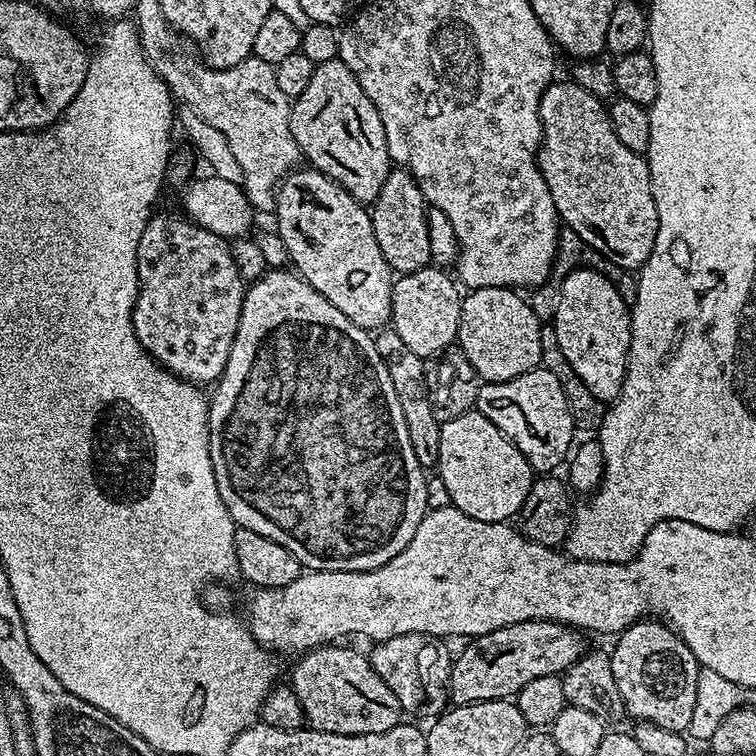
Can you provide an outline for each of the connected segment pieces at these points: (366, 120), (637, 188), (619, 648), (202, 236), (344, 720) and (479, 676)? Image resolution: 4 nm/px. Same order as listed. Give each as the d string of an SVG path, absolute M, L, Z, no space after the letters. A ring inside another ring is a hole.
M338 58L317 64L310 86L291 101L291 106L290 130L294 134L294 142L298 142L301 157L317 172L329 176L335 184L341 184L361 204L371 205L378 198L382 186L386 186L386 178L394 165L386 146L382 118L378 110L374 110L374 102L366 98L366 90L358 86L358 78L354 78L351 70Z
M564 78L564 80L559 80L557 79L549 84L548 89L542 94L540 121L544 127L544 139L538 153L540 173L544 176L546 186L550 190L550 196L554 198L556 214L566 225L567 231L569 228L582 243L589 244L598 255L605 256L610 263L617 264L620 268L639 270L643 268L644 263L650 258L650 254L654 250L656 235L658 234L658 206L654 200L654 190L652 189L652 179L650 178L647 159L641 153L630 150L626 146L622 146L622 142L618 142L618 134L614 134L612 129L605 101L600 100L594 94L590 94L590 90L582 90L582 86L572 83L571 79Z
M641 618L629 624L619 633L617 640L620 641L617 642L616 649L611 649L610 655L614 682L618 682L618 694L622 694L625 713L629 717L637 716L637 721L653 724L670 732L683 733L684 727L693 723L692 715L696 705L696 682L693 673L698 668L694 654L690 654L686 642L667 624L656 618Z
M153 215L142 230L136 255L140 290L136 293L132 325L138 342L161 368L167 368L191 384L205 386L219 380L224 373L230 346L242 318L246 281L240 275L240 268L225 237L191 222L183 223L171 224L164 216Z
M321 646L303 653L300 660L292 668L290 687L296 701L302 706L305 721L320 732L337 732L343 736L365 736L366 734L382 734L401 723L402 713L398 698L394 698L394 690L378 678L372 669L371 659L352 648L344 646Z
M527 620L502 626L490 634L469 639L452 662L453 705L475 704L477 700L506 700L516 697L534 678L560 676L580 661L586 651L583 631L557 624L555 620Z

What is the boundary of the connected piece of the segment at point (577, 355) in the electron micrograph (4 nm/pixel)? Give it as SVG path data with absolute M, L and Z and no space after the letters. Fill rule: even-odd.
M576 268L569 274L565 280L559 281L560 285L560 300L554 305L554 316L556 312L556 320L554 320L554 327L558 338L558 348L565 354L566 359L570 362L570 366L574 368L574 374L581 380L589 390L590 394L602 400L603 402L611 402L620 397L620 391L624 385L624 376L628 373L628 351L632 345L632 314L630 311L629 301L624 301L624 296L603 276L600 272L595 272L592 268Z

